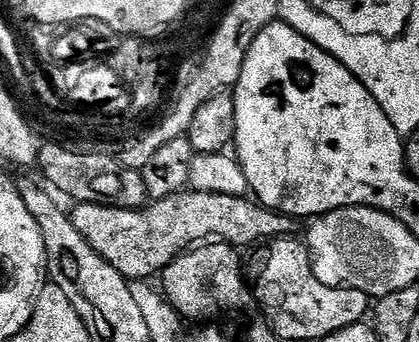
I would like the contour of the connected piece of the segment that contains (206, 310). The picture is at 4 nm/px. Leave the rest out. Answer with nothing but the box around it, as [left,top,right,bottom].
[159,242,251,322]

